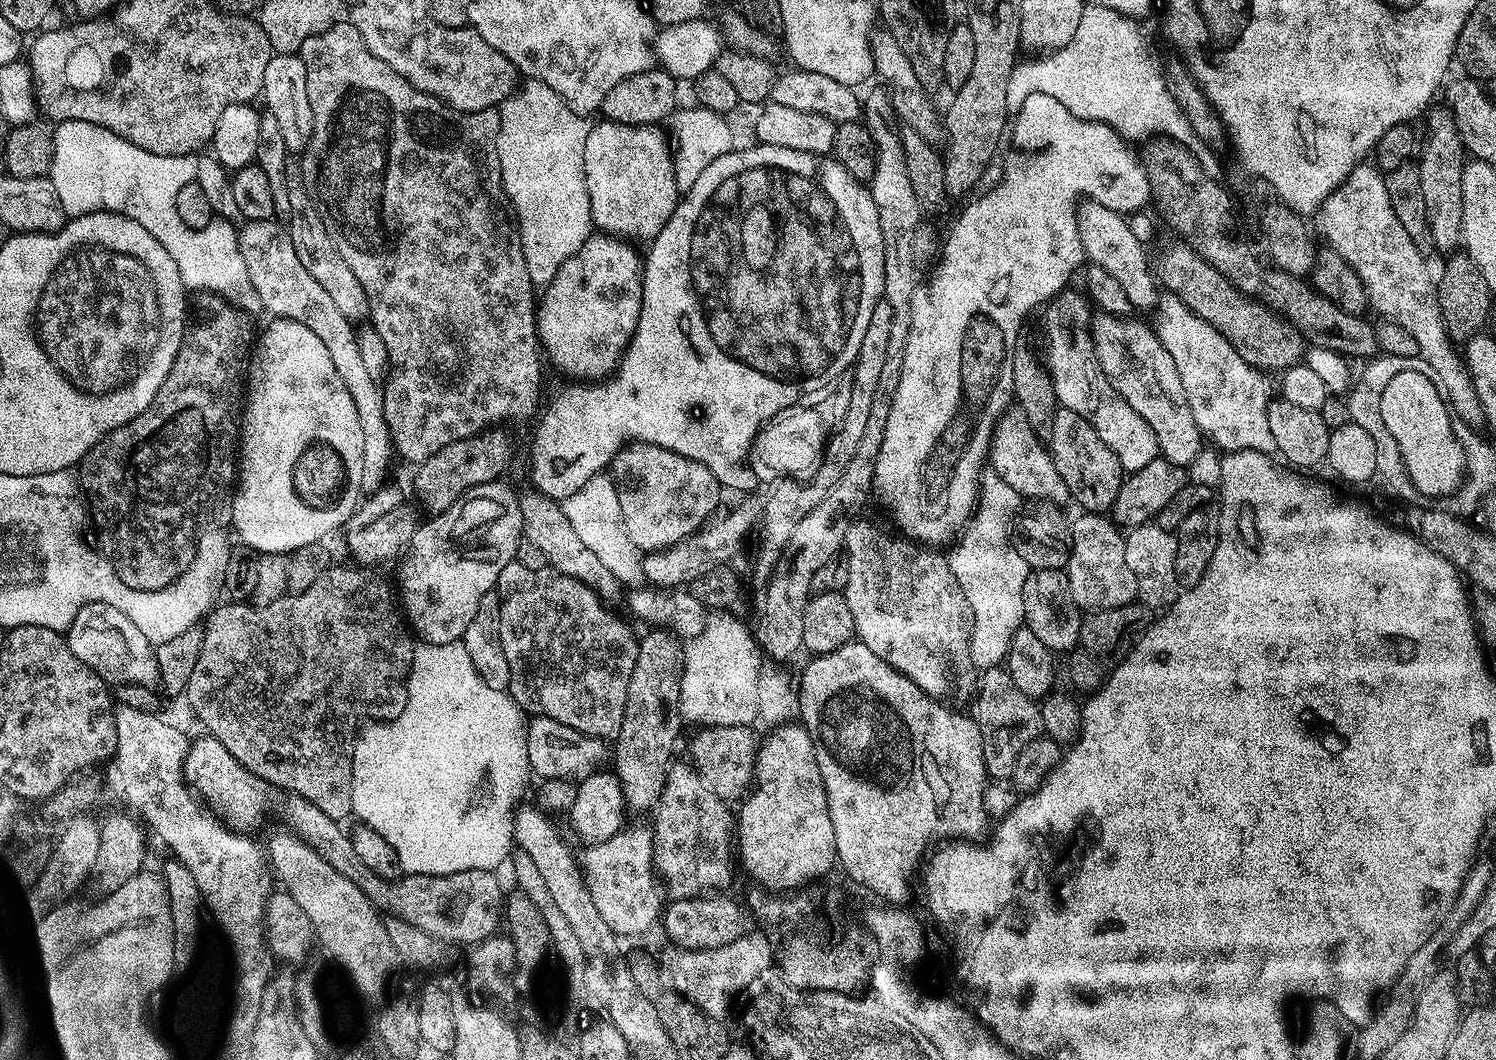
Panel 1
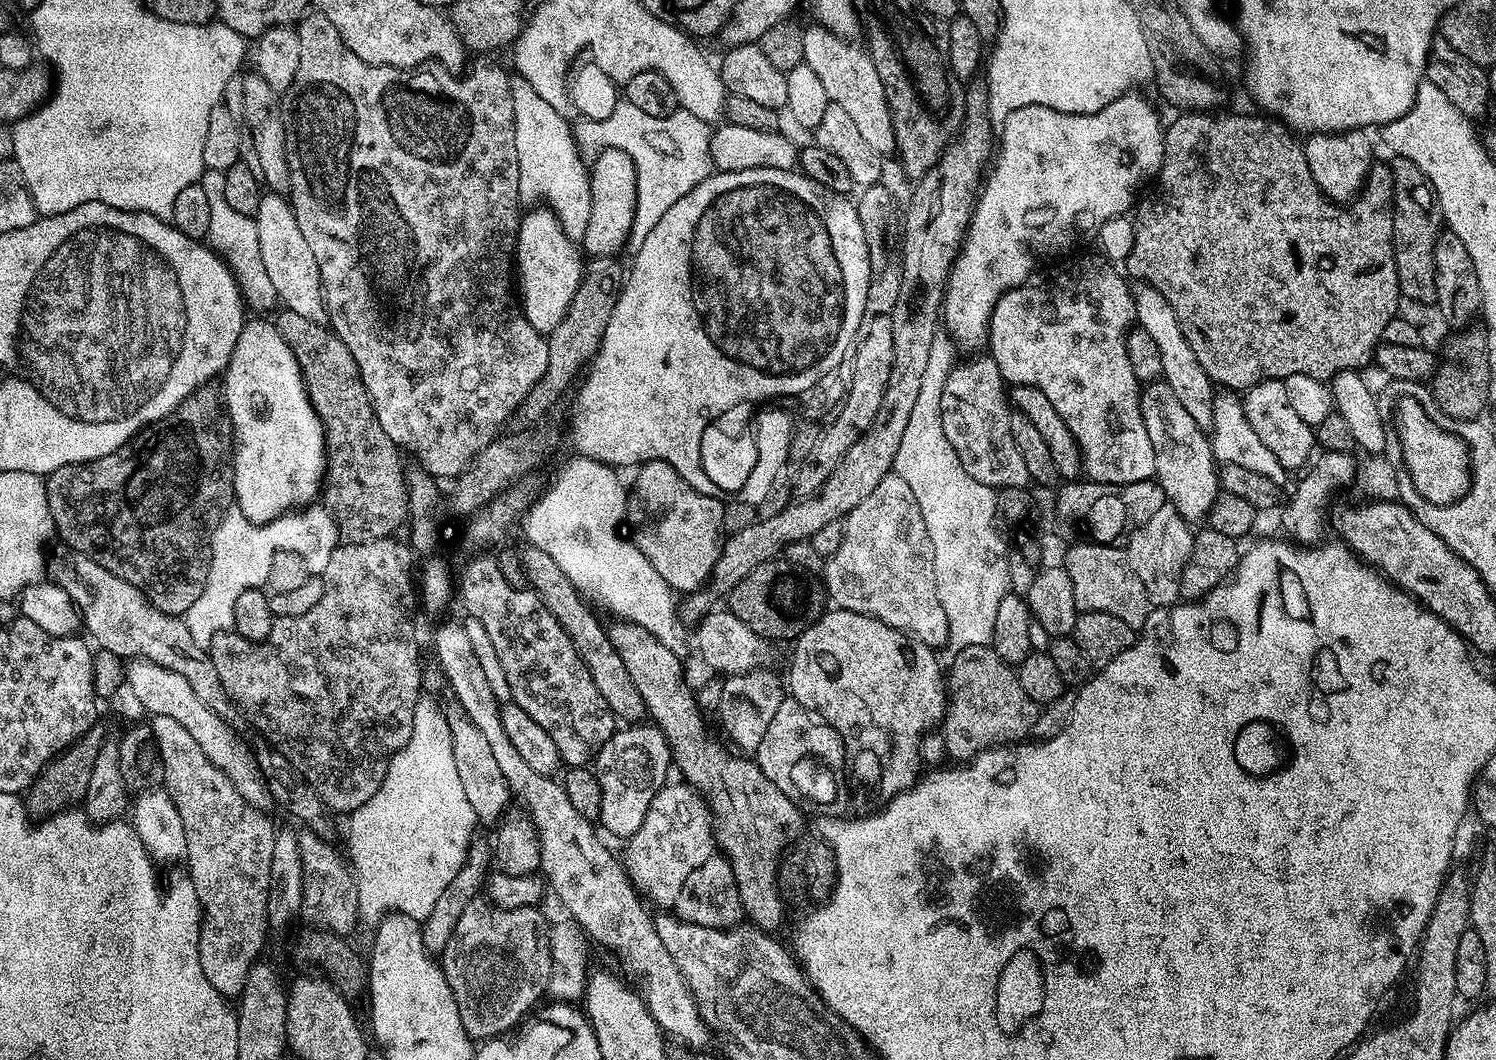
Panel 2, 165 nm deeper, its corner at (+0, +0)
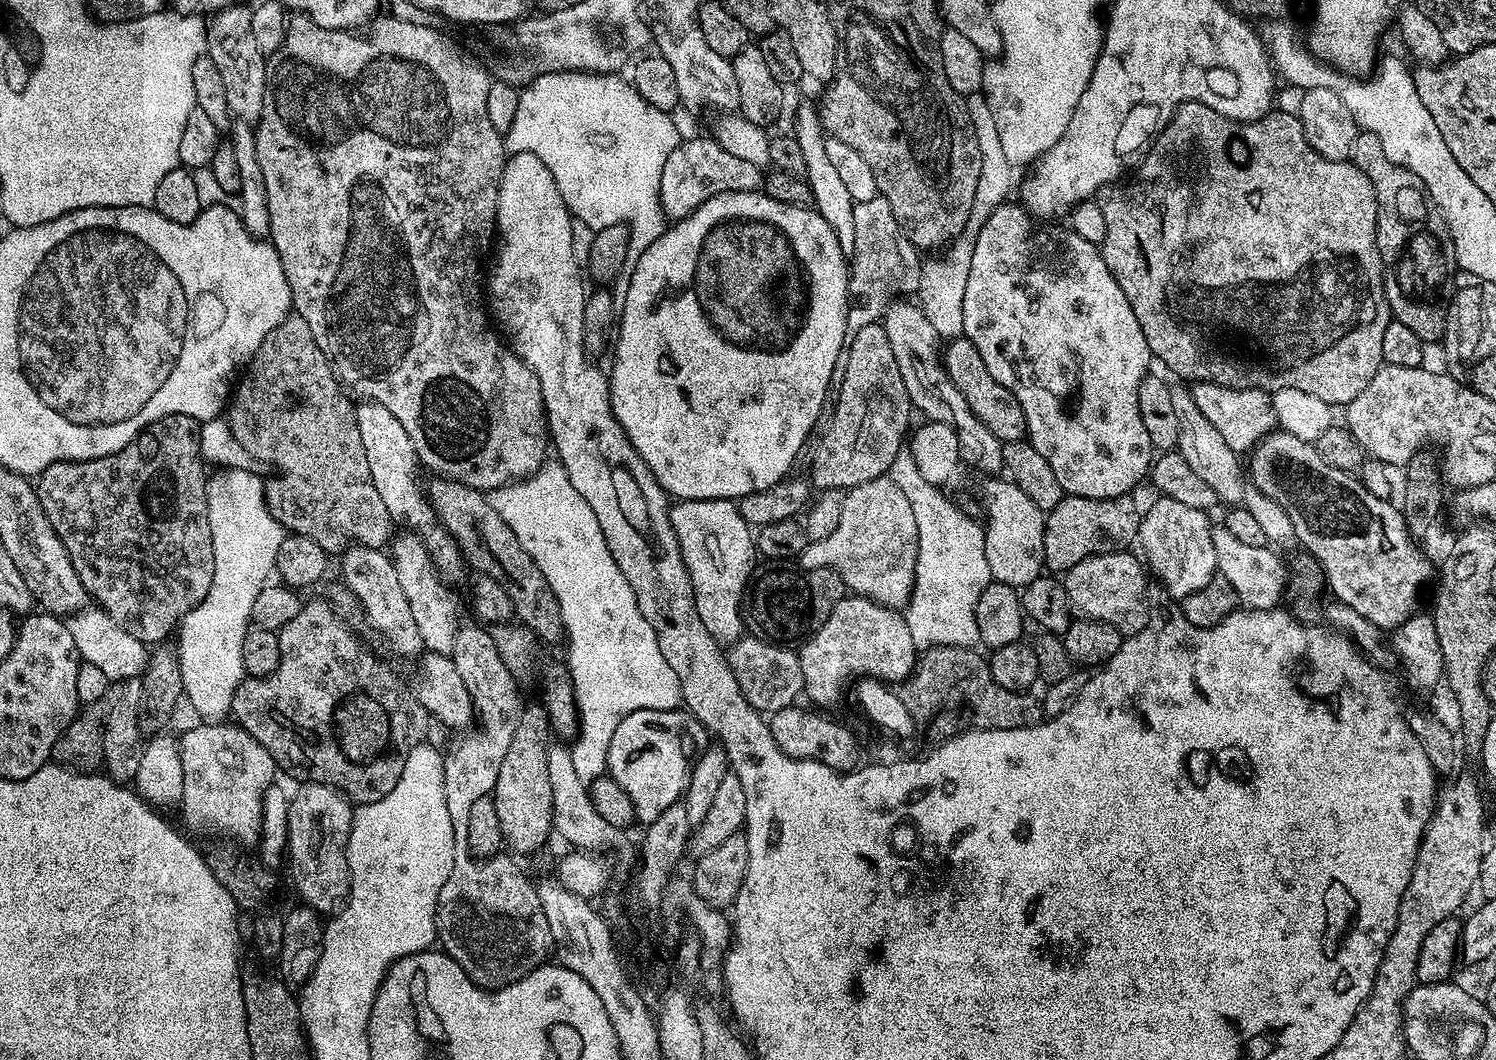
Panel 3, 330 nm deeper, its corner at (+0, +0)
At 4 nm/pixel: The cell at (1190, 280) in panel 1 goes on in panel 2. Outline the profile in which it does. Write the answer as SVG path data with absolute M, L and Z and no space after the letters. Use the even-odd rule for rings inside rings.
M1211 111L1184 112L1177 115L1180 117L1172 125L1169 123L1165 127L1164 157L1155 181L1156 189L1141 202L1140 209L1138 204L1134 212L1134 250L1130 250L1126 261L1127 275L1133 281L1154 286L1154 290L1158 290L1162 298L1174 306L1174 314L1178 314L1182 334L1186 334L1186 342L1190 342L1190 350L1194 350L1202 370L1206 370L1213 385L1221 389L1247 390L1263 380L1284 380L1290 374L1310 374L1310 378L1328 382L1340 371L1364 370L1367 364L1373 363L1376 348L1384 338L1386 322L1397 319L1396 307L1402 304L1394 247L1396 200L1391 163L1373 163L1355 200L1345 204L1333 202L1314 182L1303 143L1285 131L1275 119L1263 115L1216 115L1220 114Z

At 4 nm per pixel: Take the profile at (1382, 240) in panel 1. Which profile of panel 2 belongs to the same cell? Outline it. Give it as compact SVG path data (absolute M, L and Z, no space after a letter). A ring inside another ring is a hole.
M1375 127L1352 128L1349 132L1313 132L1303 141L1310 174L1325 196L1333 202L1351 202L1360 194L1374 157L1372 147L1378 144Z

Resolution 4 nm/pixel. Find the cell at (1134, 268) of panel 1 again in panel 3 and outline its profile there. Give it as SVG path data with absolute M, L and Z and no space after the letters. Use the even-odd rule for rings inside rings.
M1183 383L1172 384L1170 399L1173 402L1174 410L1178 413L1180 429L1176 448L1182 457L1190 464L1194 473L1198 474L1211 490L1214 490L1221 505L1243 505L1246 491L1246 468L1241 457L1234 450L1230 450L1230 446L1226 446L1225 440L1222 439L1222 434L1218 434L1218 430L1214 430L1214 426L1210 426L1210 418L1206 418L1206 414L1202 414L1202 410L1196 405L1196 399L1192 397L1191 391Z

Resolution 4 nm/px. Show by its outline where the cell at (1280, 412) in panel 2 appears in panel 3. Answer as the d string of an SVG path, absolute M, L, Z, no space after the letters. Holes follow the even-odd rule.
M1197 380L1190 388L1196 405L1210 418L1210 426L1222 434L1226 446L1238 454L1251 453L1252 449L1266 436L1272 435L1277 427L1271 395L1262 388L1231 388L1214 382Z

